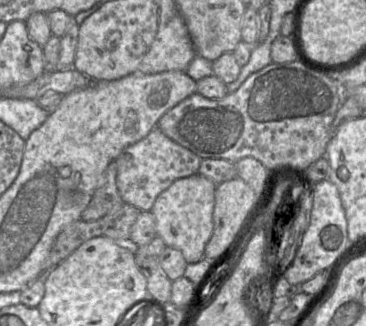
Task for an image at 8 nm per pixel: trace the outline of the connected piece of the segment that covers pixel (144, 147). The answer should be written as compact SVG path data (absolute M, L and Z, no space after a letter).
M155 127L146 137L125 148L115 159L118 192L125 204L149 212L159 194L175 180L197 174L201 161L195 153L177 144Z

